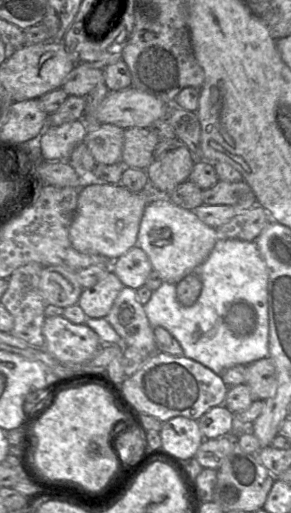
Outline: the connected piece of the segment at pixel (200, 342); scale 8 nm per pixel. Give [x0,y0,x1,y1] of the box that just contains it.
[144,238,269,373]

